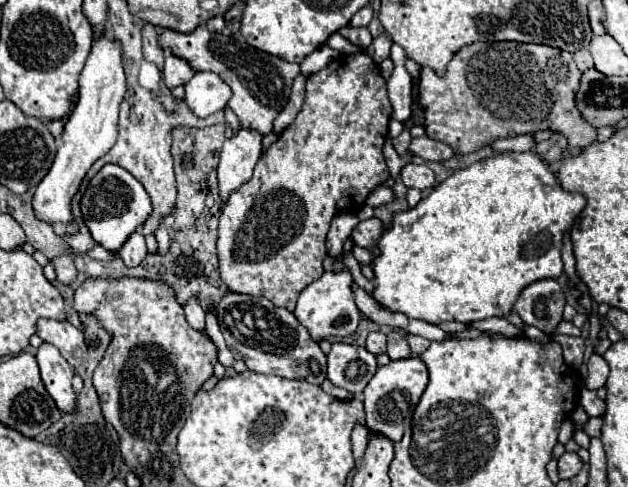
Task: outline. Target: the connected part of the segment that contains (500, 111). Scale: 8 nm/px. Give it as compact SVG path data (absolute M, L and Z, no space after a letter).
M473 42L463 46L451 62L447 72L437 76L431 68L421 68L419 78L419 106L425 114L425 132L429 138L449 144L455 154L463 156L475 152L497 138L533 134L539 130L553 130L563 134L573 148L583 150L595 142L597 130L583 120L575 106L575 94L581 84L581 72L569 52L557 50L545 44L517 44L517 42Z

